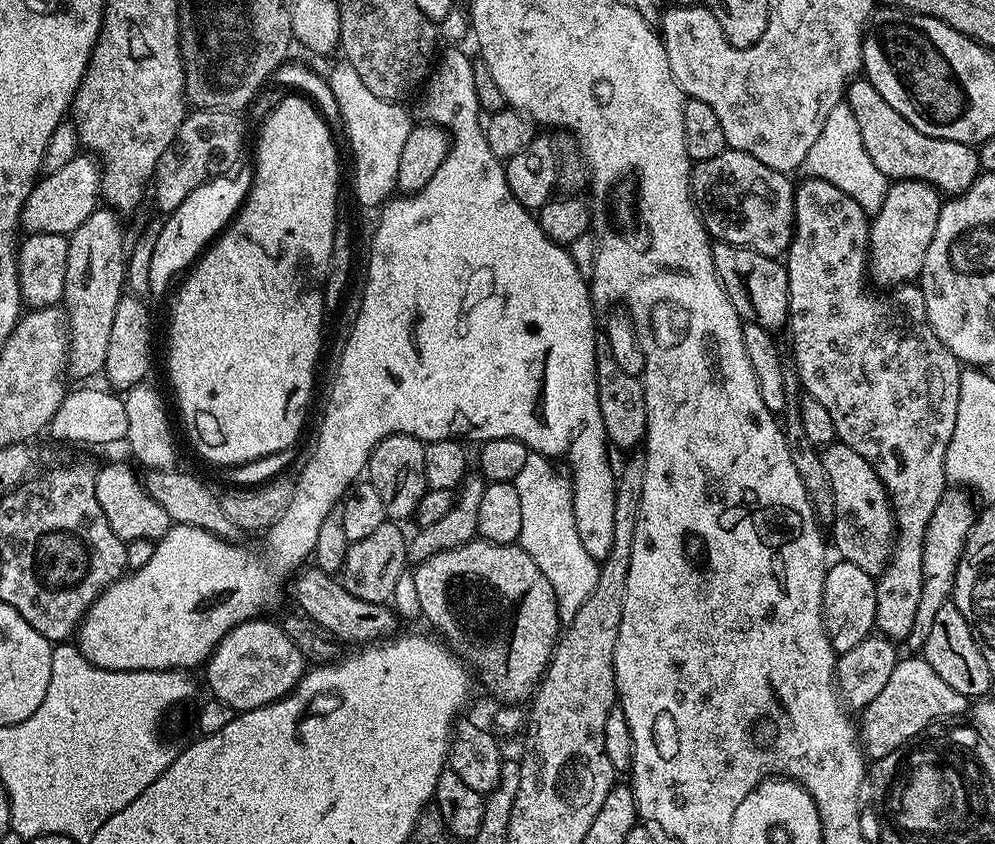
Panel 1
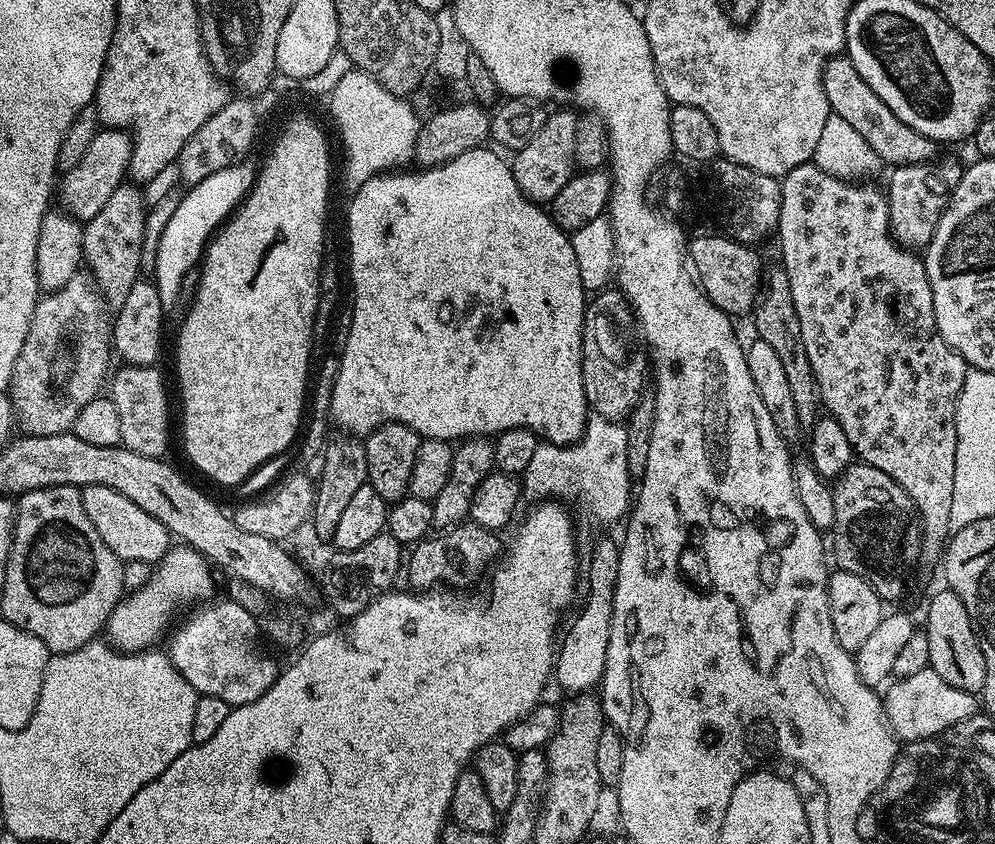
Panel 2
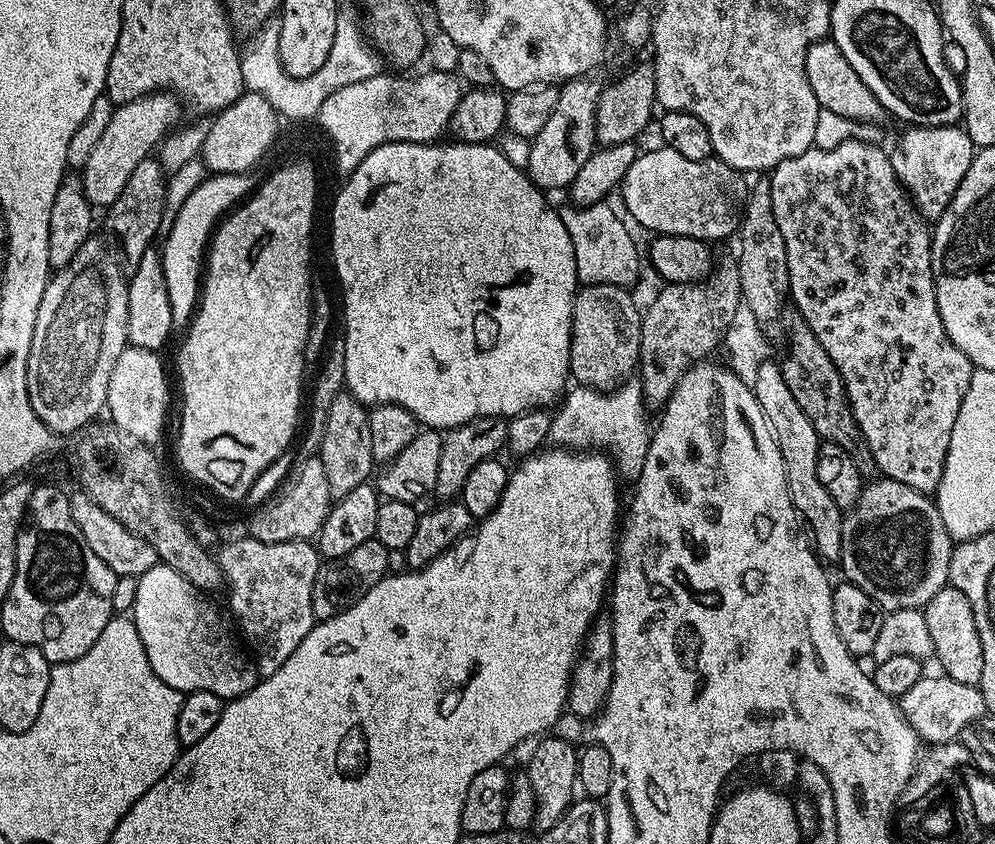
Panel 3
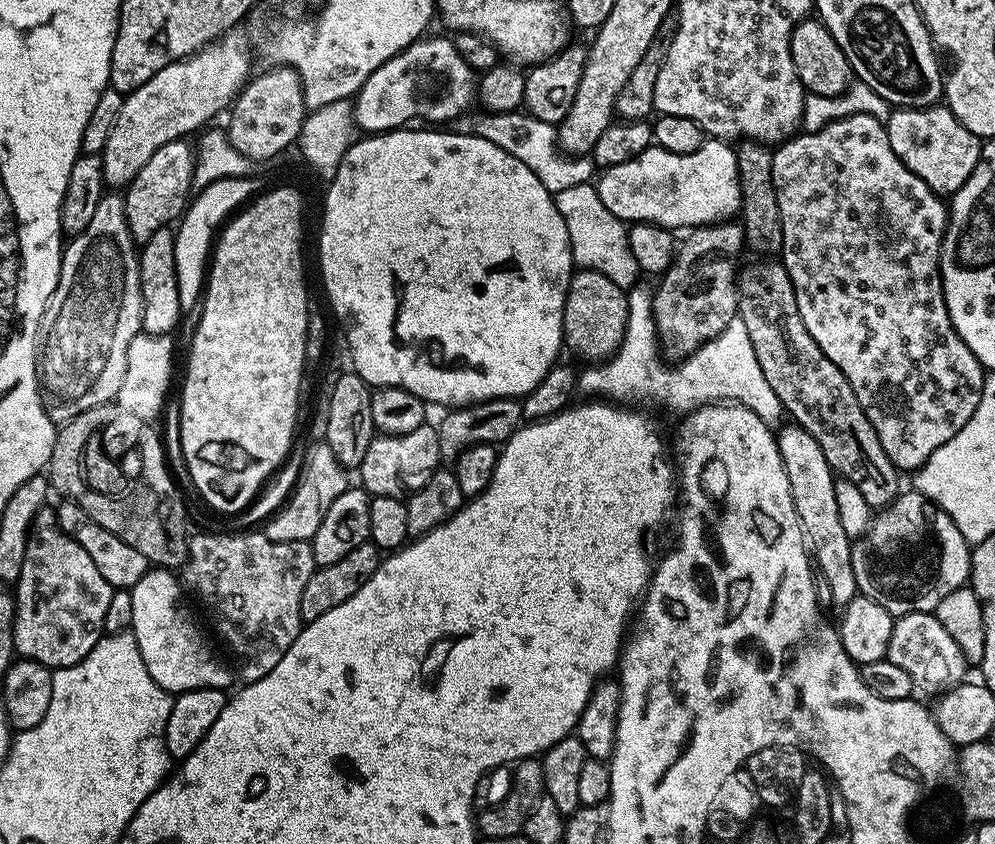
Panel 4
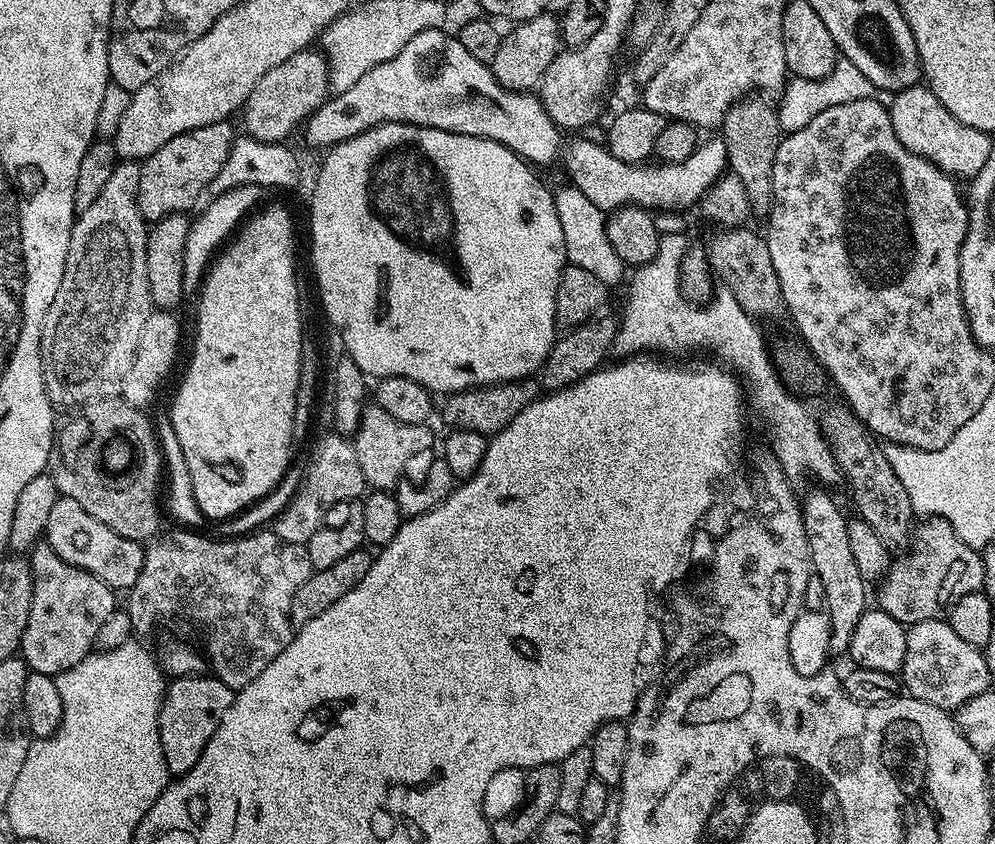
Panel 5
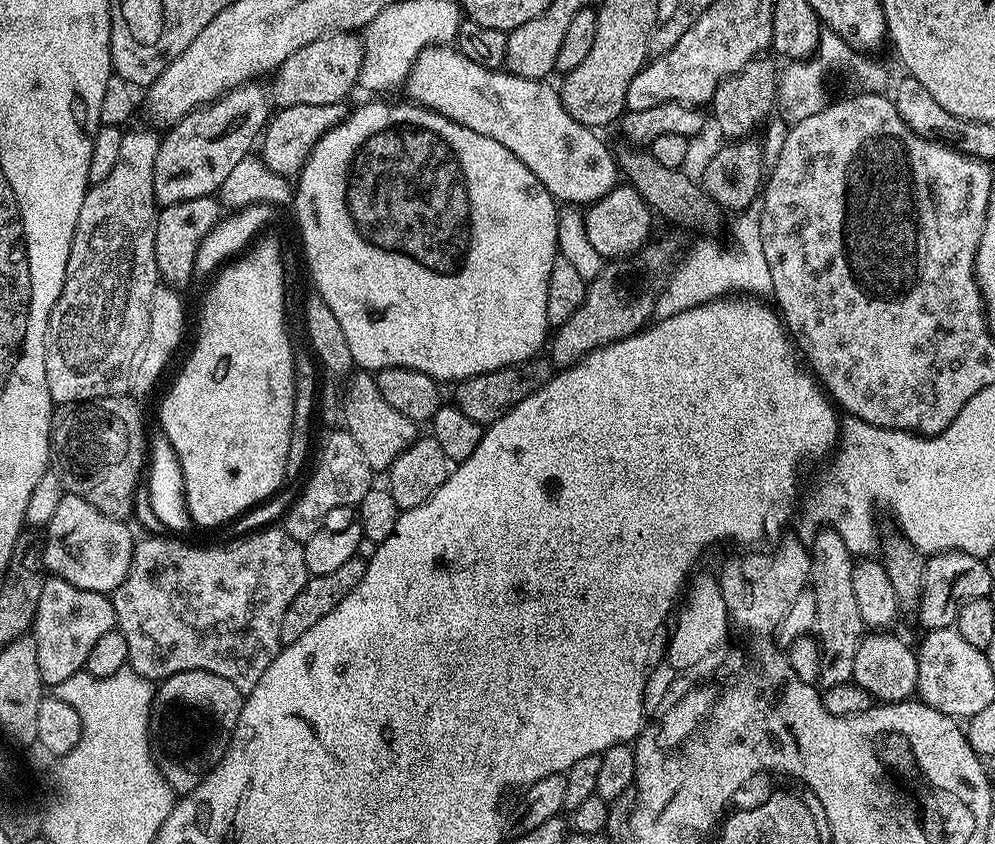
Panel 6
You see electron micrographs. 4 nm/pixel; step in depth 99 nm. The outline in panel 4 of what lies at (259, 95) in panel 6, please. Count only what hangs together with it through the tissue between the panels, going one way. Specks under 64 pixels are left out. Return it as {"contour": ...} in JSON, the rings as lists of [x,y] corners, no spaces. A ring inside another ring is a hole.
{"contour":[[[187,139],[166,142],[166,146],[161,146],[150,157],[150,162],[146,162],[146,166],[142,166],[142,170],[138,170],[136,177],[126,185],[123,193],[126,222],[137,245],[144,245],[154,230],[169,227],[184,215],[185,207],[194,192],[192,179],[196,164],[193,145],[188,143]]]}

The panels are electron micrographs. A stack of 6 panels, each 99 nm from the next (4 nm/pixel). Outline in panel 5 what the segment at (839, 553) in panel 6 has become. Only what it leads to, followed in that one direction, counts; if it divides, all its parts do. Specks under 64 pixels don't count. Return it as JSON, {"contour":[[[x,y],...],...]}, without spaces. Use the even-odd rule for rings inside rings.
{"contour":[[[823,487],[816,488],[808,497],[803,497],[802,511],[804,513],[804,529],[806,530],[806,542],[808,543],[808,556],[812,559],[811,571],[822,582],[823,593],[825,594],[823,611],[827,613],[830,626],[829,650],[832,654],[847,653],[850,646],[850,638],[854,638],[854,626],[858,626],[858,618],[869,607],[870,592],[867,592],[866,582],[858,574],[858,566],[854,566],[854,554],[850,550],[850,534],[848,533],[849,517],[844,516],[842,509],[836,505],[834,497],[830,496]]]}

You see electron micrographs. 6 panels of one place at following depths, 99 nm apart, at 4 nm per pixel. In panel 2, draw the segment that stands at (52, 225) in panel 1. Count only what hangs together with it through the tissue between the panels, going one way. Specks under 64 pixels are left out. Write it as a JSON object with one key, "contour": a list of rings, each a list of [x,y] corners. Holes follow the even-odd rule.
{"contour":[[[104,128],[90,142],[90,150],[86,150],[82,162],[74,166],[74,170],[63,173],[58,184],[59,207],[81,222],[87,222],[106,206],[110,194],[125,183],[129,175],[128,163],[132,157],[132,138],[127,131],[119,128]]]}

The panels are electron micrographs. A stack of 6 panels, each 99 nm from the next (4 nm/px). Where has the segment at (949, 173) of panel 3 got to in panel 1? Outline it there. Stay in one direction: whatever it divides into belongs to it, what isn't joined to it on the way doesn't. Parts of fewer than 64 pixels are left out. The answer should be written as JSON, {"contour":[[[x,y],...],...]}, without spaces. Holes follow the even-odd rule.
{"contour":[[[921,180],[889,183],[882,206],[871,217],[868,229],[868,274],[873,285],[891,290],[915,281],[926,262],[926,250],[938,227],[941,193]]]}

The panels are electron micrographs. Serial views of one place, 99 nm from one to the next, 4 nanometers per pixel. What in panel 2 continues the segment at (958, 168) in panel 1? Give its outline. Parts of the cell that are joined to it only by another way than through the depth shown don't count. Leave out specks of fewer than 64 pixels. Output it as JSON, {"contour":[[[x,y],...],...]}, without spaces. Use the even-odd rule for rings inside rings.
{"contour":[[[847,55],[833,56],[828,61],[822,74],[822,84],[831,115],[846,118],[846,122],[850,122],[850,126],[854,126],[854,130],[874,146],[874,154],[878,154],[885,165],[927,164],[937,159],[937,141],[918,134],[914,126],[906,126],[906,122],[902,122],[902,118],[898,118],[898,114],[894,114],[894,110],[890,110],[874,90],[870,90],[870,86],[866,86],[862,74],[854,70],[854,62],[850,62]]]}

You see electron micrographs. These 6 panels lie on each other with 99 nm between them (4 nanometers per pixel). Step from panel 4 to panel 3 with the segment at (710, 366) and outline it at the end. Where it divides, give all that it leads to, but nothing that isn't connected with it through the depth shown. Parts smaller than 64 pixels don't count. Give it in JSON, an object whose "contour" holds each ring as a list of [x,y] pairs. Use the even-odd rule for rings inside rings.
{"contour":[[[639,383],[622,384],[611,392],[572,386],[565,391],[555,409],[550,440],[553,445],[569,450],[603,450],[614,457],[619,479],[635,482],[640,479],[648,443],[652,441],[653,429],[650,424],[648,428],[648,415],[650,412]]]}

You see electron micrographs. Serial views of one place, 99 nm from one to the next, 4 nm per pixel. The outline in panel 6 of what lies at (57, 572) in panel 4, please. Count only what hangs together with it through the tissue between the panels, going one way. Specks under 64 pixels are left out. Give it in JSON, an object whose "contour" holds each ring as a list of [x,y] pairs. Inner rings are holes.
{"contour":[[[49,575],[42,586],[42,598],[38,598],[38,610],[30,629],[38,650],[38,674],[42,674],[45,686],[61,684],[66,678],[74,678],[74,674],[83,672],[90,649],[102,634],[115,628],[114,606],[105,593],[78,590],[78,586],[70,586],[70,582]]]}

